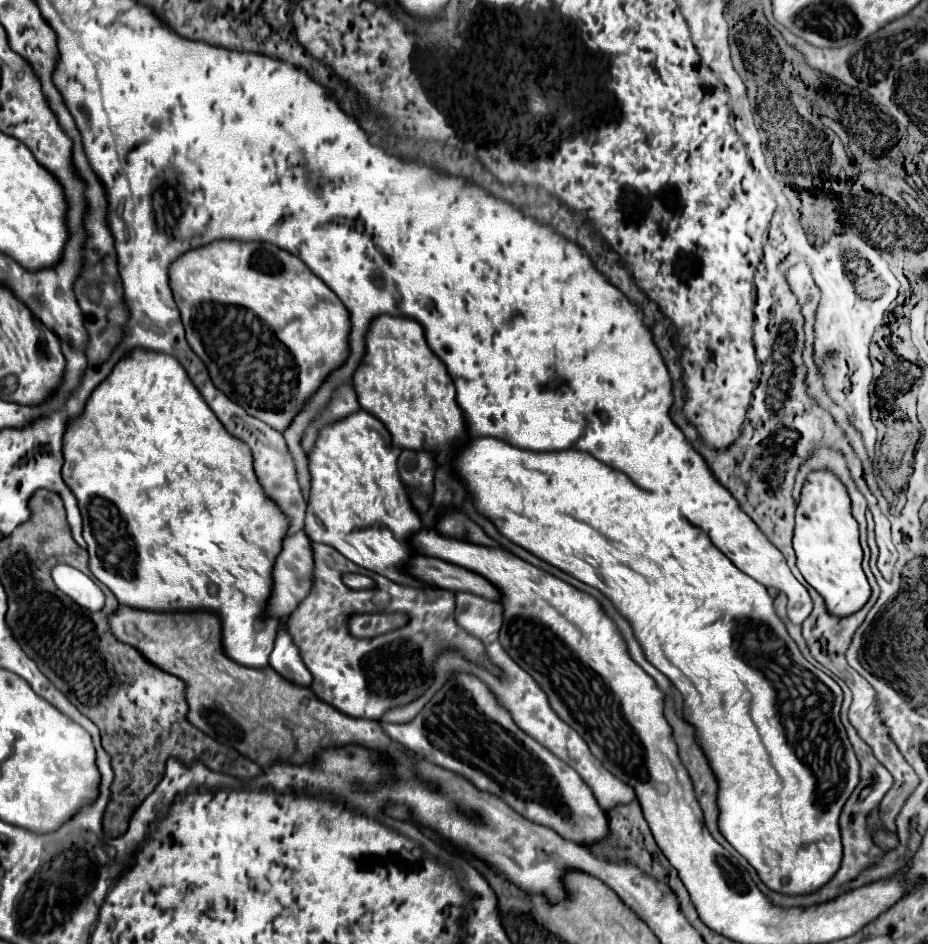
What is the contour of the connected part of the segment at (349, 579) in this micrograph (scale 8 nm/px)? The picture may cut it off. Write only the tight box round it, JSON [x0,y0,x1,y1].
[342,573,375,590]

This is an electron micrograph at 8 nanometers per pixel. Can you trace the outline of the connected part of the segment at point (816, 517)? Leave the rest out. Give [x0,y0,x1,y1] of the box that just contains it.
[793,472,871,618]

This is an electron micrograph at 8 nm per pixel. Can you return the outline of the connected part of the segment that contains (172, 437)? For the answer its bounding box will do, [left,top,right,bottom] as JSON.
[63,350,289,668]

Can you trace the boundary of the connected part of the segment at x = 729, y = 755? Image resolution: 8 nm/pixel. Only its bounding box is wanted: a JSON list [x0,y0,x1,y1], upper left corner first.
[455,438,859,896]

